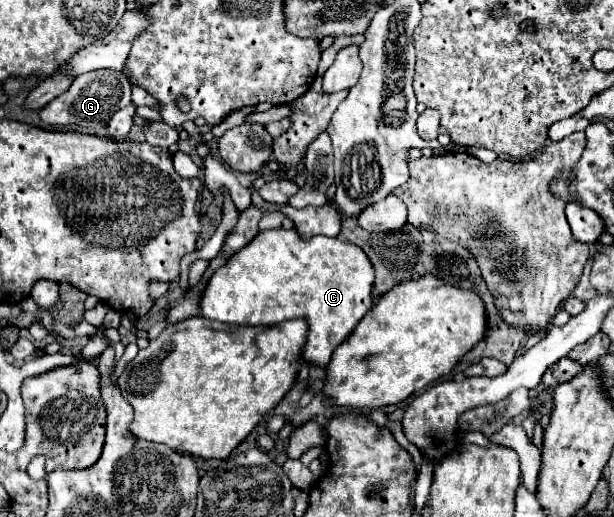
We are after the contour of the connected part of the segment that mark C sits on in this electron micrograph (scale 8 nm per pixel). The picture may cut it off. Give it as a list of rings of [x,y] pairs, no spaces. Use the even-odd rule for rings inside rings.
[[[270,229],[260,231],[232,261],[214,271],[200,309],[206,319],[246,327],[306,319],[308,337],[302,359],[326,369],[334,345],[340,345],[374,305],[372,287],[374,267],[358,245],[336,237],[304,241],[298,239],[294,229]]]

